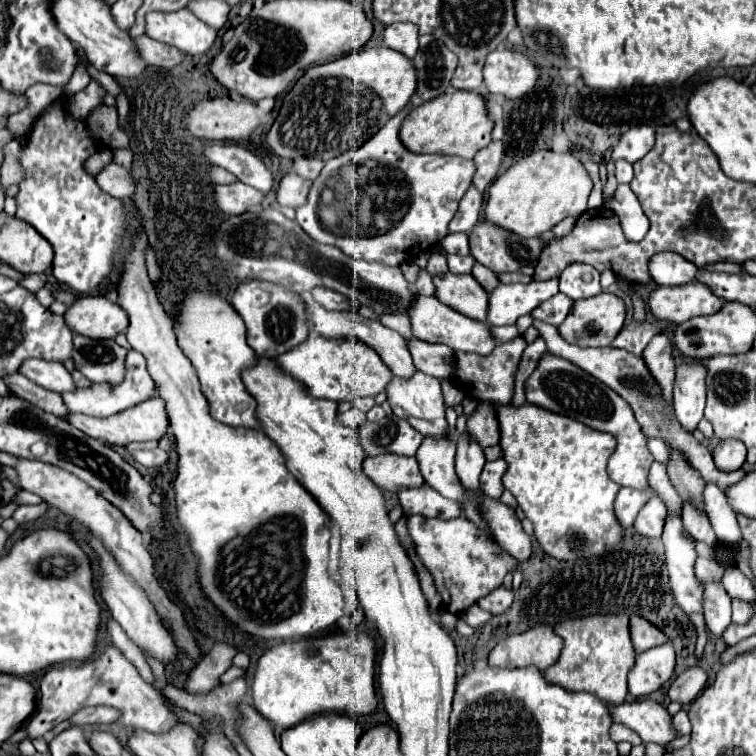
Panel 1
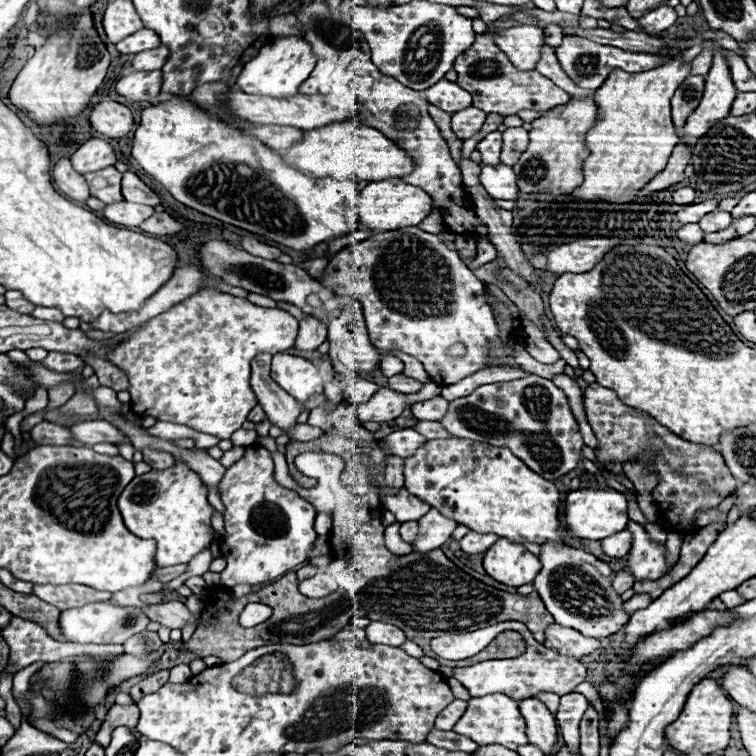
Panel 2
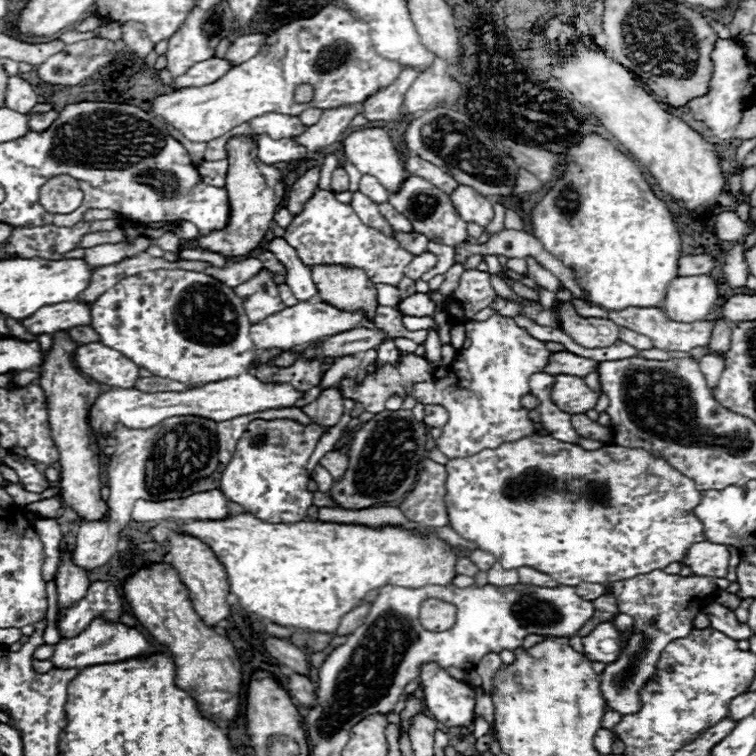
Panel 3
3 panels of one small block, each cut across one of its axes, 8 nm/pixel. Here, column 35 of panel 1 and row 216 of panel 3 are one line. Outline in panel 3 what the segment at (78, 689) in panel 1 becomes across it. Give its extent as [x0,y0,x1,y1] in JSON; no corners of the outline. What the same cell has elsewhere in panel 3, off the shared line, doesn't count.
[712,212,748,240]

